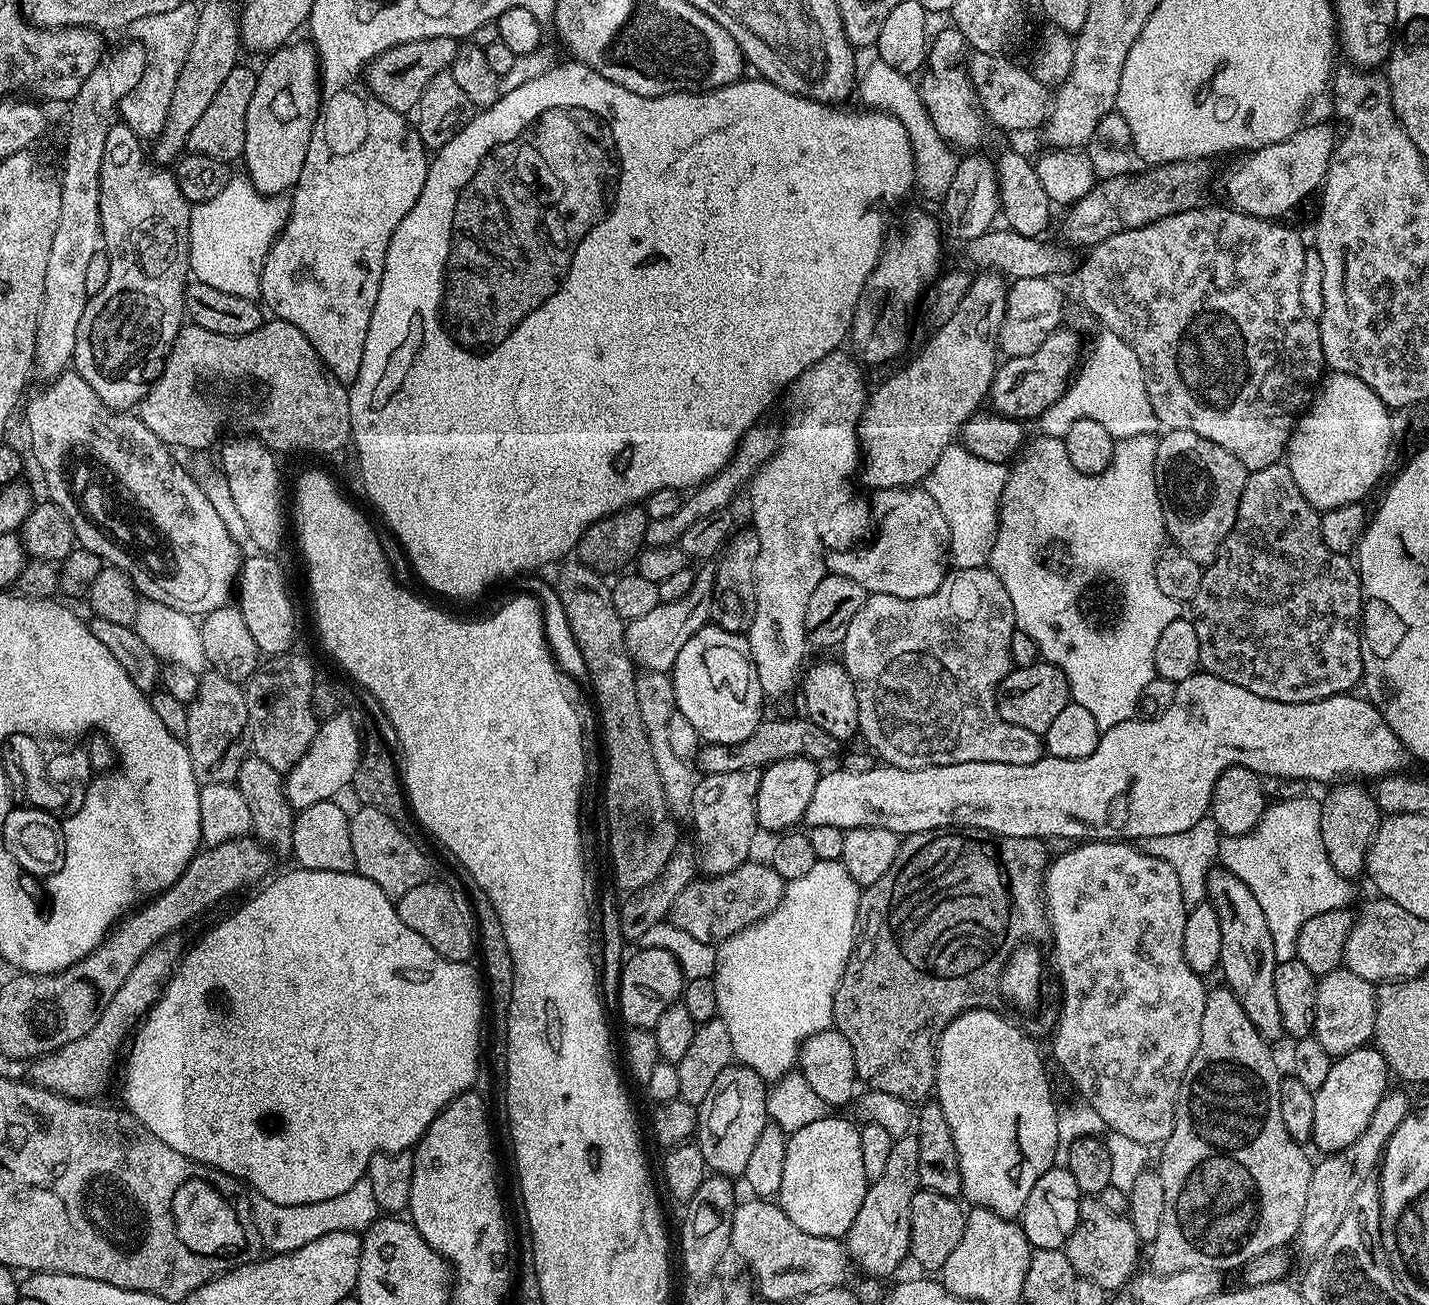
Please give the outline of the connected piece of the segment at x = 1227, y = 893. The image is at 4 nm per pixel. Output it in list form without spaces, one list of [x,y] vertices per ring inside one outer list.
[[[1223,866],[1213,867],[1208,874],[1207,899],[1218,914],[1218,926],[1222,930],[1222,950],[1219,971],[1224,971],[1223,983],[1238,998],[1242,1010],[1258,1030],[1263,1040],[1275,1042],[1285,1035],[1282,1026],[1282,1010],[1278,1010],[1278,998],[1274,995],[1274,970],[1277,960],[1274,939],[1267,926],[1266,914],[1242,879]]]

